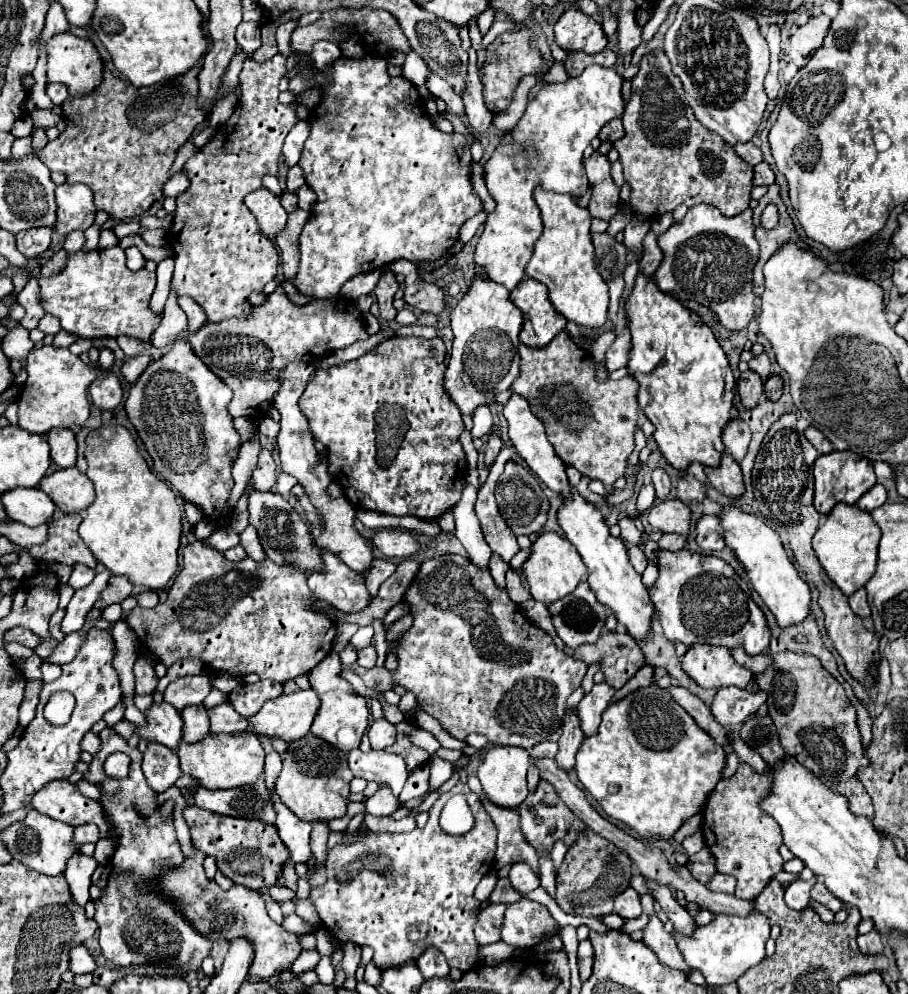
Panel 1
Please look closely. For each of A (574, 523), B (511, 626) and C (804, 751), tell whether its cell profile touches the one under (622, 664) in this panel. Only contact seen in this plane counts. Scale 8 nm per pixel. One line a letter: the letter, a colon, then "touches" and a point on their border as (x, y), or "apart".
A: touches (631, 637)
B: touches (581, 660)
C: apart

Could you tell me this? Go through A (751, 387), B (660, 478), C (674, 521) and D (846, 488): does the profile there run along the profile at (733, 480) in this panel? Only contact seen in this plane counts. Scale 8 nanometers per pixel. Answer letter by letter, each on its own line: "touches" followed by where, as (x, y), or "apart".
A: apart
B: apart
C: apart
D: apart

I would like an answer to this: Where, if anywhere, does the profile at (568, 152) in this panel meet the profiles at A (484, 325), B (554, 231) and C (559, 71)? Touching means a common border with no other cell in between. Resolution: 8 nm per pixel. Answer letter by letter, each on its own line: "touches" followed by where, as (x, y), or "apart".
A: touches (499, 284)
B: touches (541, 217)
C: touches (560, 82)

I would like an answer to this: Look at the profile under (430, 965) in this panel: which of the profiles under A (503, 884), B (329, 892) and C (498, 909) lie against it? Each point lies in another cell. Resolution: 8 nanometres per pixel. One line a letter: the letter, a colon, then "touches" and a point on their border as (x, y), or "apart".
A: apart
B: touches (440, 953)
C: apart

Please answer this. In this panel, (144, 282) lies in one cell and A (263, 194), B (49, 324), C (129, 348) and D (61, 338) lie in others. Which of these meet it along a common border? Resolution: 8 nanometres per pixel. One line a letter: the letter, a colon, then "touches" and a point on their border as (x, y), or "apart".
A: apart
B: touches (56, 317)
C: touches (135, 338)
D: touches (70, 333)

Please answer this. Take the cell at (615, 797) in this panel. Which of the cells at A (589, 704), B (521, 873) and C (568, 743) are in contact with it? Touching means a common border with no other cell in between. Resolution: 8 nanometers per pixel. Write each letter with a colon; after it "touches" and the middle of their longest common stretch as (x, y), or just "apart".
A: touches (600, 720)
B: apart
C: touches (577, 751)

